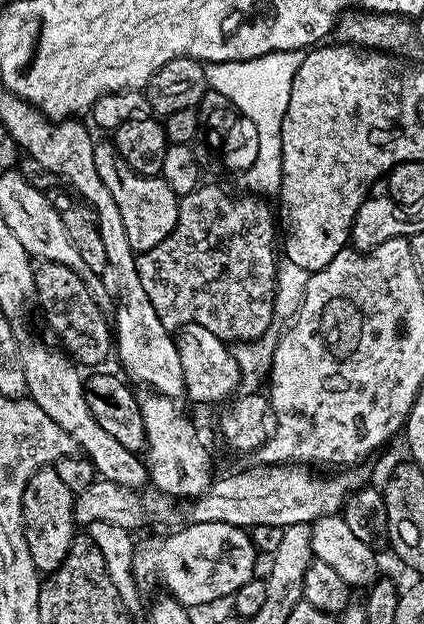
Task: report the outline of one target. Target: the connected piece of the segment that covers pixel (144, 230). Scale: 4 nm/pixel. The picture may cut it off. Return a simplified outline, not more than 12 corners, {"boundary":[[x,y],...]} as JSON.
{"boundary":[[113,139],[94,145],[136,254],[164,242],[180,198],[161,175],[141,176]]}

